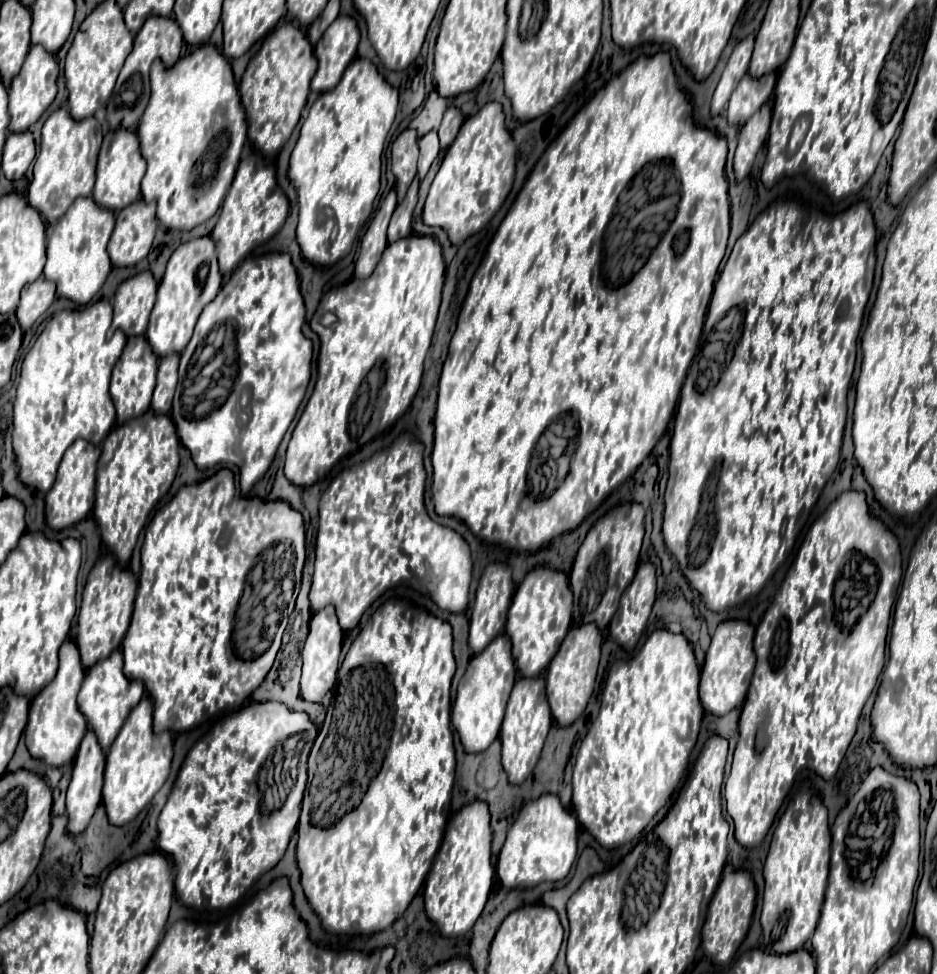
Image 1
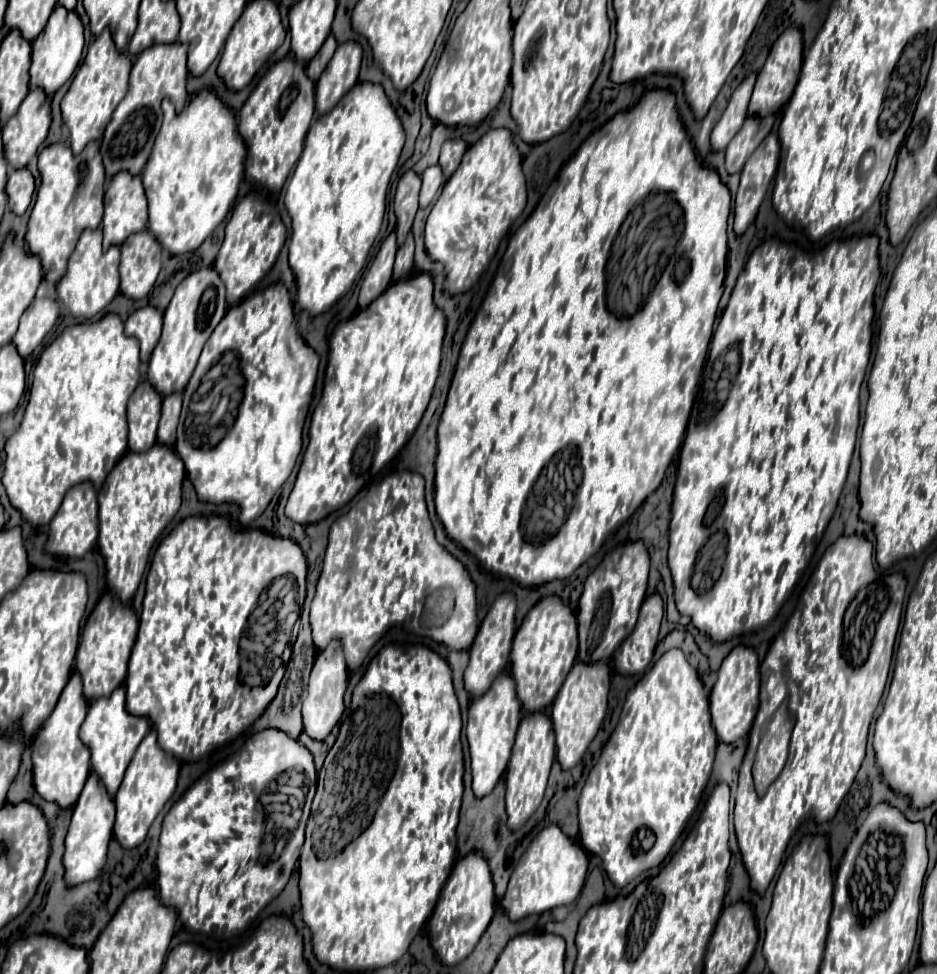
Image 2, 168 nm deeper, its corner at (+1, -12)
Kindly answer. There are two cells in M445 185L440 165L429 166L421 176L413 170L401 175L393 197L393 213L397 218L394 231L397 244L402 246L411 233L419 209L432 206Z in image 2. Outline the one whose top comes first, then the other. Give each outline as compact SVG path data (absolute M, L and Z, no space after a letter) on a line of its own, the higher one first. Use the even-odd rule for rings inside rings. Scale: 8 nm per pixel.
M440 165L429 166L421 175L419 209L425 209L432 206L443 185L445 185L445 178L440 169Z
M413 170L401 175L393 197L393 213L397 218L394 231L397 244L402 246L411 233L413 223L419 212L419 193L421 189L421 176Z

